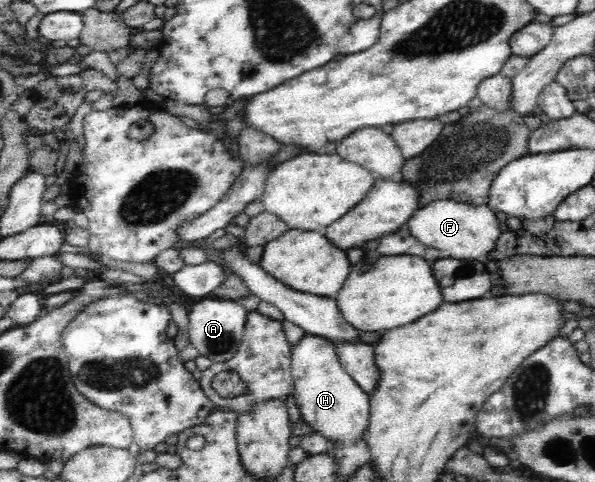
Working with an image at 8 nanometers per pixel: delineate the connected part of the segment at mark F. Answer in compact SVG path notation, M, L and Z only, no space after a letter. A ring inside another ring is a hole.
M436 198L414 212L405 225L410 235L420 244L440 250L444 257L456 260L462 257L464 259L482 257L487 260L502 233L496 213L487 205L471 205L469 202L458 202L454 198Z

